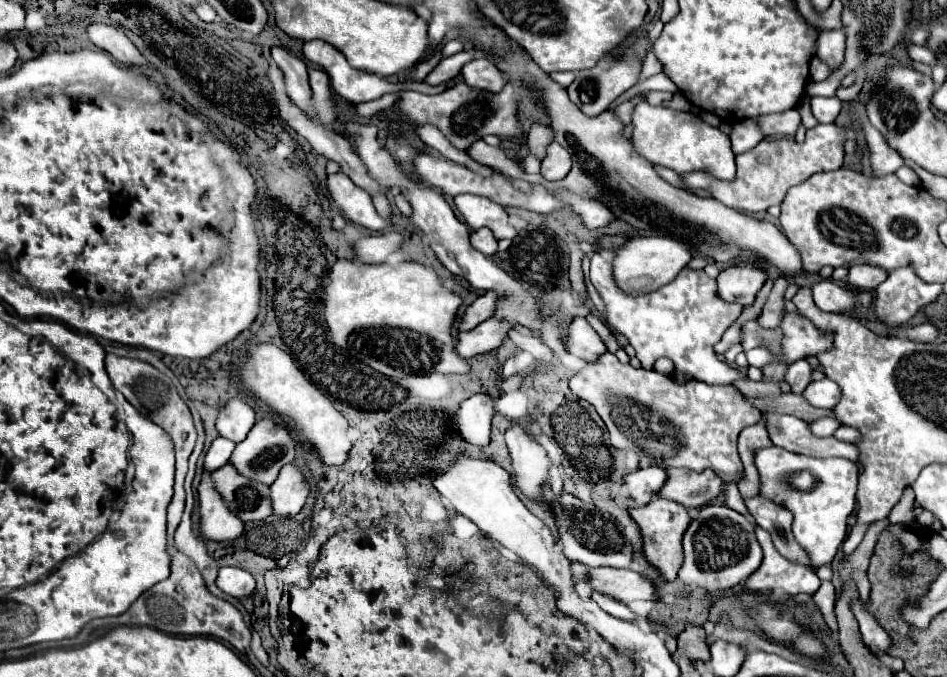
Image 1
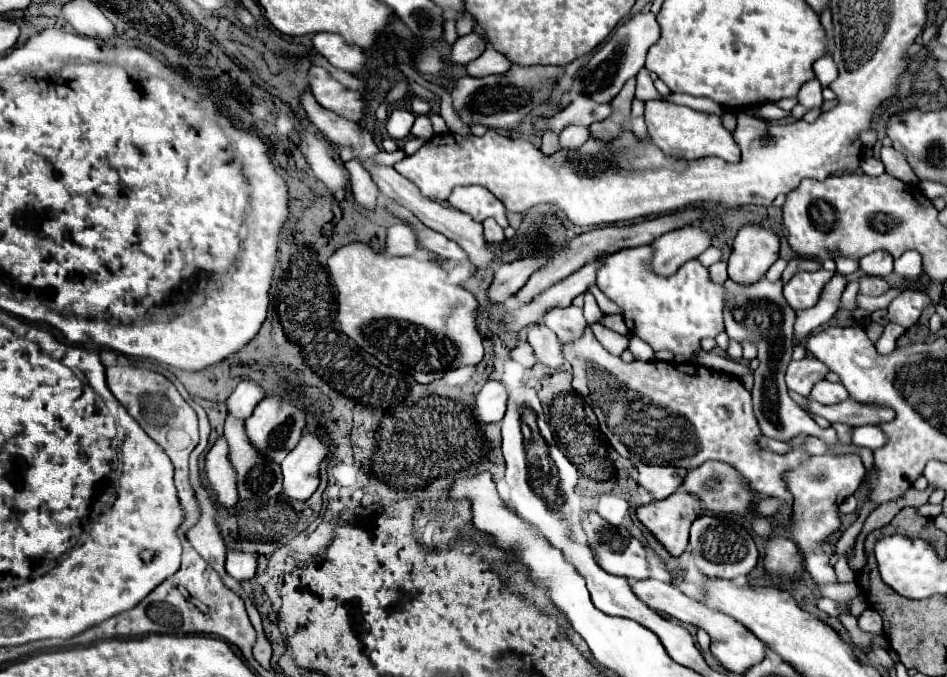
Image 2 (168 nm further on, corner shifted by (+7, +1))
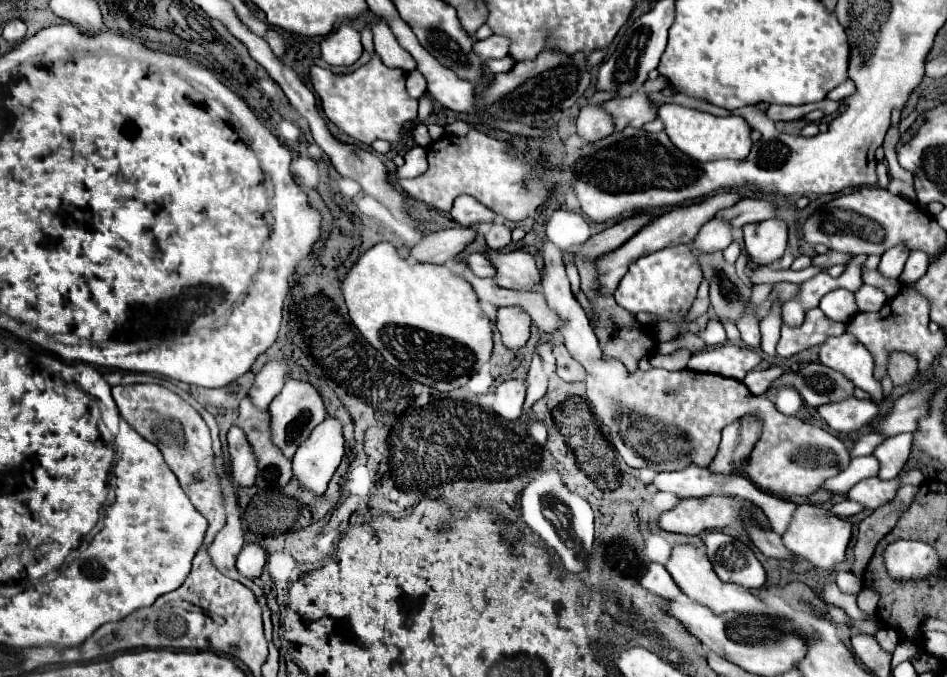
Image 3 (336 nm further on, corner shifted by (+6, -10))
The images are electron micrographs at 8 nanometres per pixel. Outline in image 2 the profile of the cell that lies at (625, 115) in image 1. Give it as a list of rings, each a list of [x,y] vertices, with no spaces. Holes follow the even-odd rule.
[[[643,68],[639,74],[637,74],[637,90],[635,90],[635,98],[641,100],[641,102],[647,102],[647,100],[667,100],[665,96],[661,96],[655,86],[653,86],[653,80],[649,78],[649,72]]]

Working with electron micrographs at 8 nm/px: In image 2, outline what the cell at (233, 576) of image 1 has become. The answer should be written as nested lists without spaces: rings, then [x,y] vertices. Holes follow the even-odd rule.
[[[227,552],[227,562],[225,562],[225,570],[231,578],[235,578],[237,582],[245,582],[251,580],[255,576],[255,556],[247,554],[247,552]]]

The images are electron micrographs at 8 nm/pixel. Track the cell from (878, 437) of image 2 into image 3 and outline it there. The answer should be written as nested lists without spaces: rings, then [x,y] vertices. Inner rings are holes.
[[[912,433],[890,437],[882,445],[878,445],[874,451],[876,459],[880,461],[878,477],[880,479],[896,477],[902,471],[904,461],[910,457],[910,447],[912,447]]]

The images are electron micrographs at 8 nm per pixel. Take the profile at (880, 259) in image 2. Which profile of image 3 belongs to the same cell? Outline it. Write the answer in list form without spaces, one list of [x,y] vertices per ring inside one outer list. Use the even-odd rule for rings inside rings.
[[[896,245],[892,249],[888,249],[884,255],[882,255],[882,261],[878,265],[878,269],[888,275],[888,277],[900,277],[902,269],[904,269],[904,263],[910,255],[910,249],[906,245]],[[904,259],[904,263],[902,263]]]

